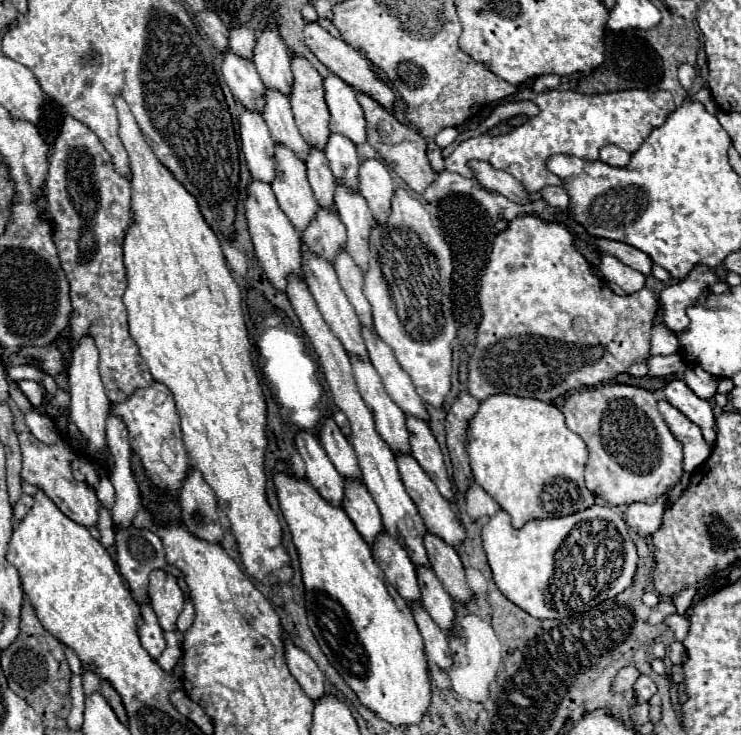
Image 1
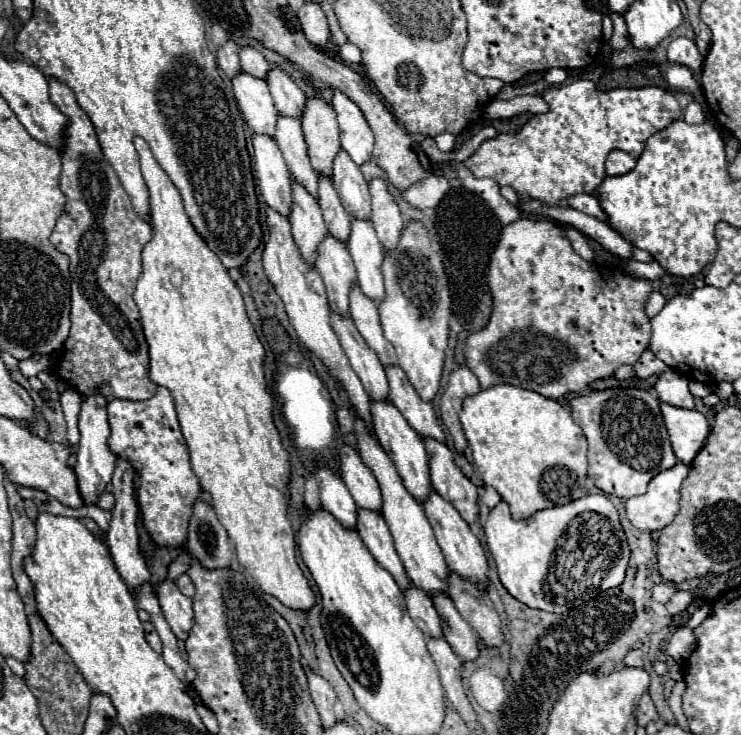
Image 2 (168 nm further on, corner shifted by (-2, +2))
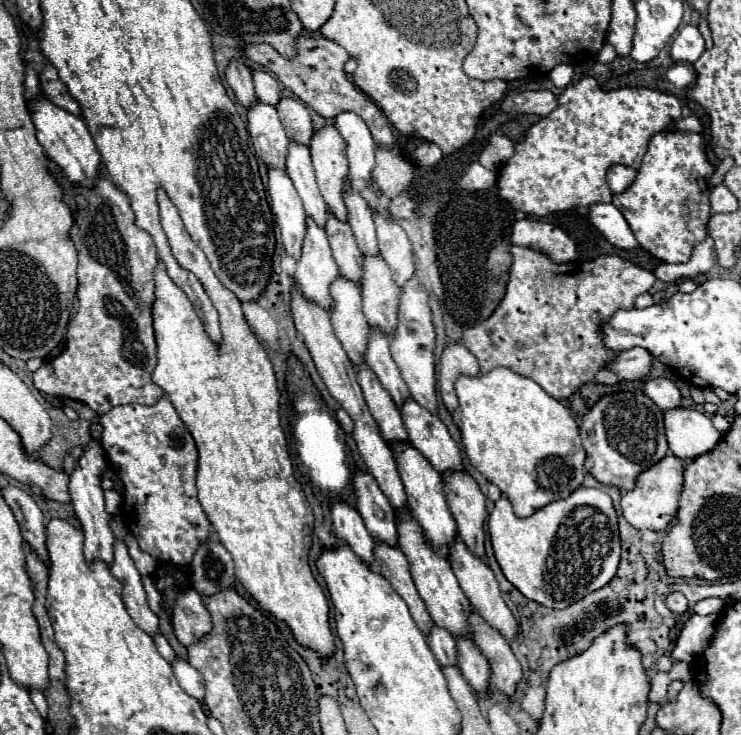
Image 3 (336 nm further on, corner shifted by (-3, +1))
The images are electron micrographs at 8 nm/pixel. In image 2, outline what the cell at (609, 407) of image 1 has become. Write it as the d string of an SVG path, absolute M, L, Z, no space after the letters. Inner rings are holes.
M605 389L571 401L573 421L589 441L589 475L609 495L629 499L643 495L647 483L661 471L673 467L677 457L663 425L659 401L645 389Z

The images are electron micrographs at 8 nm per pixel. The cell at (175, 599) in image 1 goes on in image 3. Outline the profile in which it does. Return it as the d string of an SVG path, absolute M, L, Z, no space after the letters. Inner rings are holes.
M184 590L178 594L172 606L172 626L180 644L190 646L202 634L210 632L210 614L202 604L202 596L196 590Z

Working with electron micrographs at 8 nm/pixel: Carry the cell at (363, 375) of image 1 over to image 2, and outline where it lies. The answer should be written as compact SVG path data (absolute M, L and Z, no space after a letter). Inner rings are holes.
M371 401L371 415L373 415L373 429L379 439L379 445L393 461L399 477L403 479L405 489L411 493L411 497L419 503L429 499L429 493L433 491L431 479L429 479L429 455L425 451L423 439L409 427L405 417L399 413L399 409L391 401Z

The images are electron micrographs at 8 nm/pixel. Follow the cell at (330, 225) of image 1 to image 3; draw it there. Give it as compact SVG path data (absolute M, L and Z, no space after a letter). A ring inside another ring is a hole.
M338 276L330 284L330 296L332 296L330 318L336 338L342 342L352 364L360 364L364 360L368 330L368 322L362 314L360 286L344 276Z

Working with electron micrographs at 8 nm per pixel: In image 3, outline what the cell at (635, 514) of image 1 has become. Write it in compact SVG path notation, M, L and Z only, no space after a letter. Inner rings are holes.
M666 456L662 462L654 464L650 470L638 476L636 488L622 496L622 514L638 530L664 530L676 516L678 500L682 494L684 482L684 464L676 456Z

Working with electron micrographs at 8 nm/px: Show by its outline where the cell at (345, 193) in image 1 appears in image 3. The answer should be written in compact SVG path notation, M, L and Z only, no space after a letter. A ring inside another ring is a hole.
M380 254L364 256L360 288L362 288L362 304L366 320L390 336L396 326L400 288L394 284L390 268L386 266Z

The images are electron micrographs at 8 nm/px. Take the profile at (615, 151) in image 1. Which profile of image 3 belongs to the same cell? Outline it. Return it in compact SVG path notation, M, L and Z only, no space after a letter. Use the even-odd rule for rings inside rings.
M614 164L608 170L608 184L610 184L614 194L624 192L632 184L634 178L636 178L636 170L632 170L628 166L622 166L622 164Z

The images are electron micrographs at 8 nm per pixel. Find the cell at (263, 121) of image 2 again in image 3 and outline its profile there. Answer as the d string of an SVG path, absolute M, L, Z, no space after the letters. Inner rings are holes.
M256 102L248 108L246 116L256 156L262 158L268 166L284 168L288 136L284 132L276 108L264 102Z

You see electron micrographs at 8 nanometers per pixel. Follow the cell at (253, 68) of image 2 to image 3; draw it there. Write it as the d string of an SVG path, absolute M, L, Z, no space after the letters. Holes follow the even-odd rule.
M252 70L252 80L256 88L256 96L260 102L270 102L272 106L280 100L280 84L266 70Z

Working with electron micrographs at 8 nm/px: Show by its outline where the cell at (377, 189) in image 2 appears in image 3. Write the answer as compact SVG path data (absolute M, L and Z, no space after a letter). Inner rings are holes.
M374 212L374 222L376 222L376 234L378 234L378 250L382 258L388 262L394 282L402 286L402 282L406 282L416 270L410 240L392 216Z

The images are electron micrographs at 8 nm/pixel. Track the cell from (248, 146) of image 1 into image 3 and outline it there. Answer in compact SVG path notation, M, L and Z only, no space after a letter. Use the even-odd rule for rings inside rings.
M268 168L268 194L272 212L282 232L284 250L288 256L298 258L302 238L306 234L306 222L304 222L306 212L286 170Z

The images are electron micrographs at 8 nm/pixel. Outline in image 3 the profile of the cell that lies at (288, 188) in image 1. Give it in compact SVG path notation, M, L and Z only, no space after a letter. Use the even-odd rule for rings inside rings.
M306 216L306 238L302 254L296 262L296 280L302 288L304 298L318 302L322 308L330 308L330 282L340 274L334 262L326 230L320 228L310 216Z

